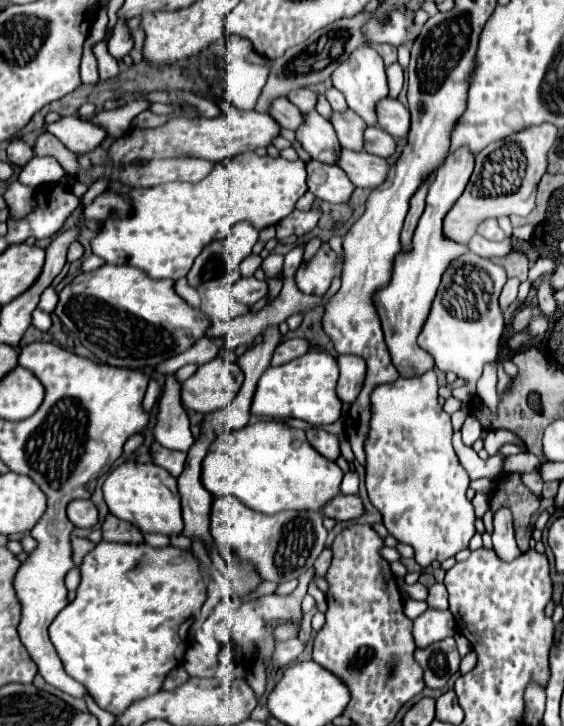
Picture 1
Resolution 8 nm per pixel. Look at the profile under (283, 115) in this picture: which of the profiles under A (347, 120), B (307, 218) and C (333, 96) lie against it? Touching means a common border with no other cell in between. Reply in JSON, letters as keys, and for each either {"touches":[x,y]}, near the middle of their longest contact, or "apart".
{"A":"apart","B":"apart","C":"apart"}

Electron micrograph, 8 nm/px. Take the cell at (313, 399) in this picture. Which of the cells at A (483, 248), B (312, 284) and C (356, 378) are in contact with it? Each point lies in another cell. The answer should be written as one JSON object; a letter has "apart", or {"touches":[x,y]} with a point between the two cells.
{"A":"apart","B":"apart","C":{"touches":[336,381]}}

